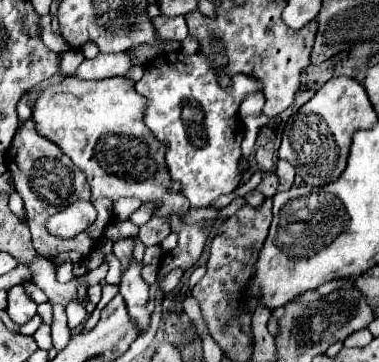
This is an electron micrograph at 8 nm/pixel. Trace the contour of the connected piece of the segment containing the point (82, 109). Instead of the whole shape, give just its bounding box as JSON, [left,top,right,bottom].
[33,76,211,274]

